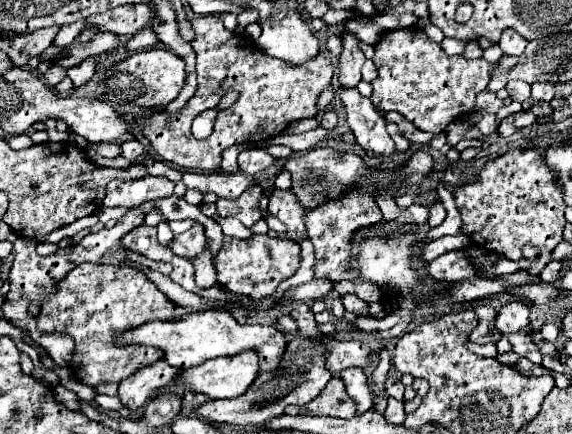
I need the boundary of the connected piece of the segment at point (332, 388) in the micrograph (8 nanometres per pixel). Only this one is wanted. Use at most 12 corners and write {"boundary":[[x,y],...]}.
{"boundary":[[339,377],[321,395],[295,407],[301,415],[353,417],[357,403]]}

